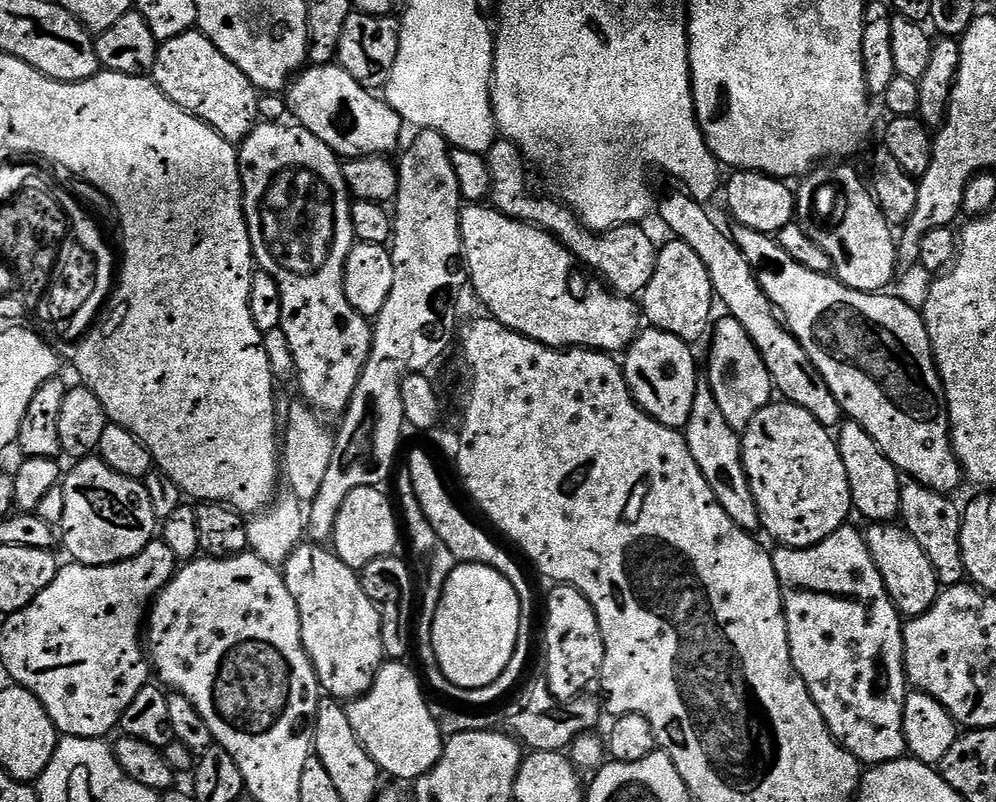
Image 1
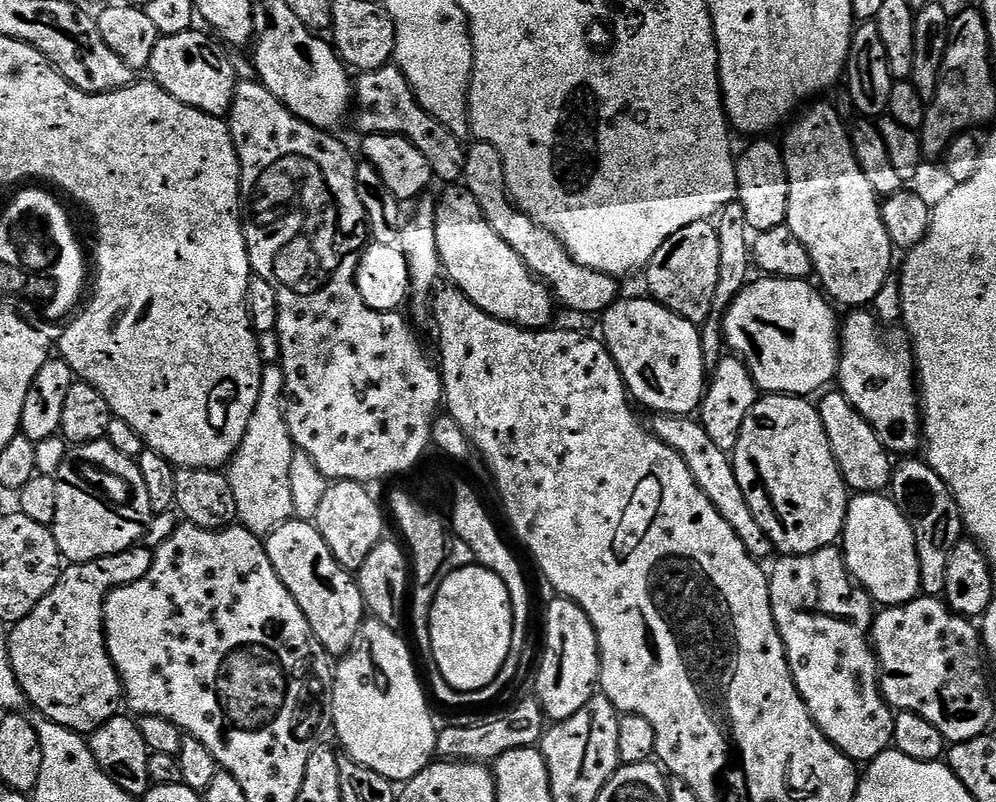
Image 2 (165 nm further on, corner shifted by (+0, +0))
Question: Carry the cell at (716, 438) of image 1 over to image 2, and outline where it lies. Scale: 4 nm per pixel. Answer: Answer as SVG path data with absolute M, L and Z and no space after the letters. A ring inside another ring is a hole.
M738 202L725 206L718 213L715 221L716 233L718 234L718 290L714 290L714 302L712 303L712 314L700 328L700 341L704 351L705 369L711 370L720 363L726 352L724 338L724 322L721 317L734 302L737 294L750 283L751 272L754 272L754 261L752 258L752 246L750 243L750 229L746 224L746 214Z

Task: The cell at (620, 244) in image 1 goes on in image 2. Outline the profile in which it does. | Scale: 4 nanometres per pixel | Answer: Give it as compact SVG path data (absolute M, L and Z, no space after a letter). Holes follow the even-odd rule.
M476 142L473 145L473 148L471 145L466 151L462 184L470 194L474 194L474 202L478 202L484 220L490 222L494 234L498 234L498 238L502 238L502 242L506 242L506 246L510 246L514 254L518 254L518 258L526 262L528 269L547 284L559 307L561 304L572 312L599 317L621 295L620 288L616 285L619 284L617 277L595 272L574 262L566 246L562 246L562 242L553 232L534 222L513 204L504 181L502 154L498 154L498 150L489 144Z

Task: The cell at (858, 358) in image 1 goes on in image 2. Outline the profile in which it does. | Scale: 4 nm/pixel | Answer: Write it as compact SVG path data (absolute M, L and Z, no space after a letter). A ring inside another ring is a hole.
M852 310L849 311L848 317L843 317L842 323L839 325L839 353L840 365L838 373L838 388L843 392L845 398L854 406L854 410L858 410L862 414L862 418L866 418L866 422L870 422L870 426L878 434L878 438L884 443L884 447L888 449L889 453L897 454L896 452L904 452L900 454L912 454L915 448L919 449L922 444L922 405L918 395L918 384L914 377L917 375L916 361L912 350L911 339L903 327L889 326L881 324L876 319L875 315L868 310Z

